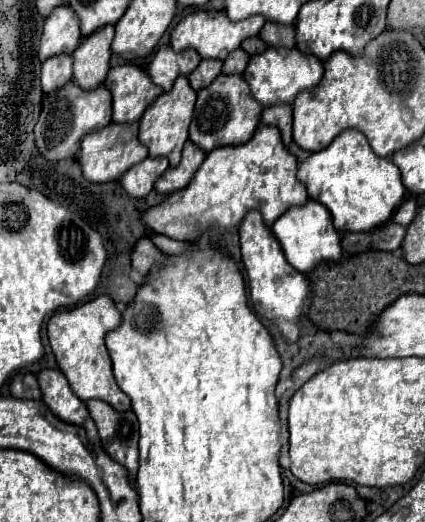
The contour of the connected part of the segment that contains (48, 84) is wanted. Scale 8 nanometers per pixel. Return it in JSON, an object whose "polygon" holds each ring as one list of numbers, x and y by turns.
{"polygon":[[54,55,42,63,42,89,44,93,62,87,62,83,72,79,72,55]]}

